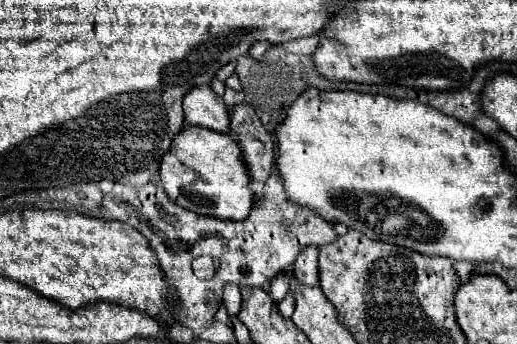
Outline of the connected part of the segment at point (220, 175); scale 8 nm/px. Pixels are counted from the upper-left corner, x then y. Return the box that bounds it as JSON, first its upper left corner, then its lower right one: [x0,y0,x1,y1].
[161,126,257,220]

